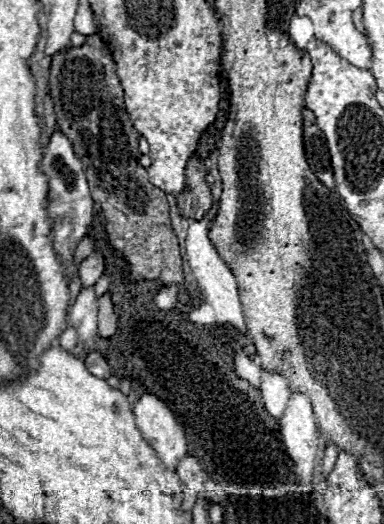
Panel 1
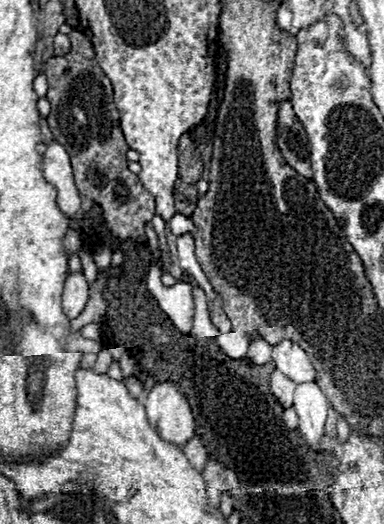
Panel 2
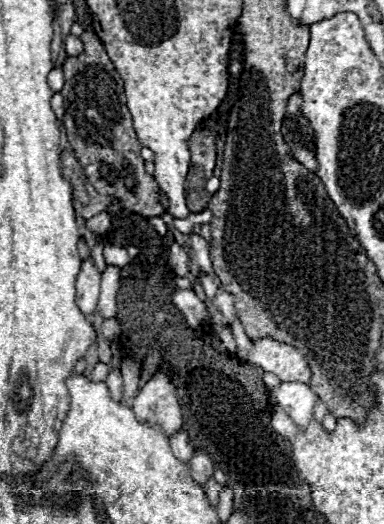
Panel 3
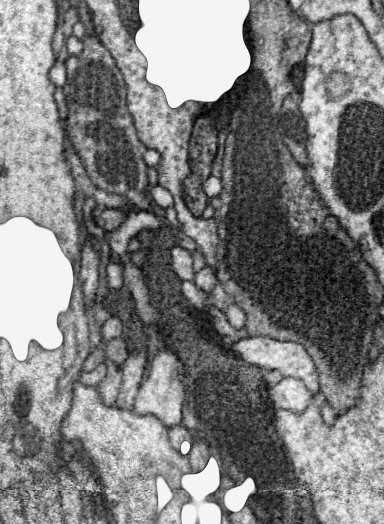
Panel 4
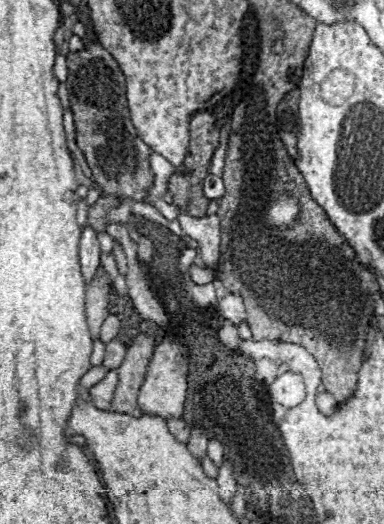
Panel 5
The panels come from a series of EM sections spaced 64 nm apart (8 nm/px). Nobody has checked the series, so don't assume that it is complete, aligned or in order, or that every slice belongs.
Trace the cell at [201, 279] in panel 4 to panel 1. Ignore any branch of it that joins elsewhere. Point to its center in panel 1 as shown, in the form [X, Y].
[245, 368]

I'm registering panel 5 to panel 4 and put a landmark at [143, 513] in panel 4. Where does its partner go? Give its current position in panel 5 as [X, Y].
[143, 513]

